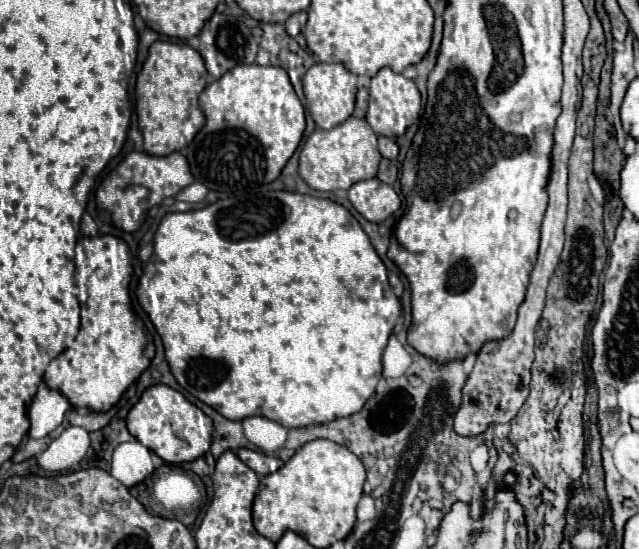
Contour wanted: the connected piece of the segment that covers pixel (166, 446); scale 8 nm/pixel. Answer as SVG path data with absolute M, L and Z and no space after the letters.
M168 385L148 387L130 409L126 423L128 431L166 463L188 463L210 451L212 419Z

